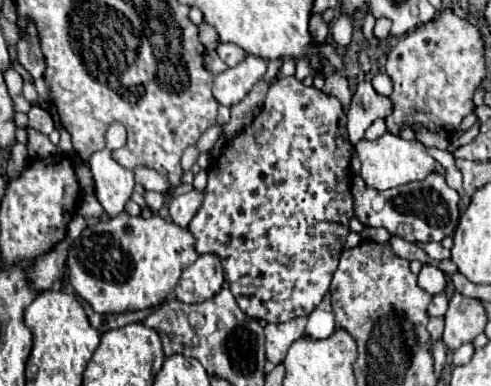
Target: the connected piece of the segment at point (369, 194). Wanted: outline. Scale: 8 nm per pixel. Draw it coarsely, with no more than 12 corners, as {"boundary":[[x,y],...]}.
{"boundary":[[441,174],[383,192],[355,176],[363,226],[409,242],[441,242],[459,194]]}

